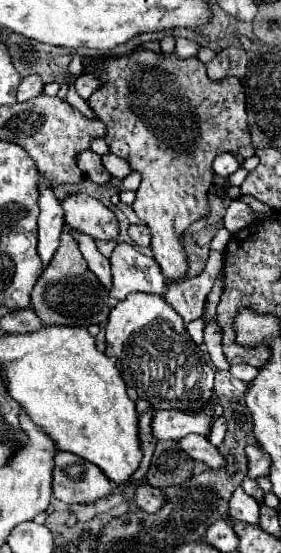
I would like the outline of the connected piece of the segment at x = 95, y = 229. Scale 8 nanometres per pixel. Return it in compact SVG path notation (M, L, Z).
M73 194L63 200L65 222L93 240L115 240L119 236L119 222L115 214L97 198L87 194Z

